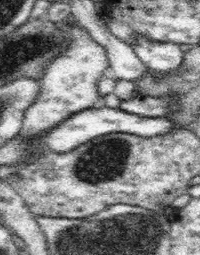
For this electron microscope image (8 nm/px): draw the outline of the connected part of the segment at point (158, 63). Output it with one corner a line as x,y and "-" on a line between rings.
135,35
132,48
143,64
153,71
169,72
179,69
183,63
183,49
178,43
159,43

